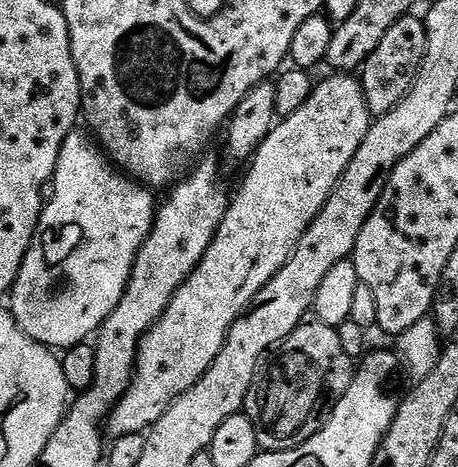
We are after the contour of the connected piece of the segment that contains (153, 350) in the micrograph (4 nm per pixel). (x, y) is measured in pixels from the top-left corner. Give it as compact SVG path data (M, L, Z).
M332 73L329 79L321 83L319 80L313 86L302 109L283 116L273 126L272 132L262 140L252 156L252 168L245 173L240 188L231 196L210 249L206 249L202 261L174 293L160 320L140 338L130 385L106 420L106 431L112 439L126 433L147 432L160 420L162 413L166 413L166 409L170 409L170 405L174 405L174 401L178 401L178 397L182 397L182 393L186 393L186 389L195 385L206 369L210 369L234 321L248 310L250 301L278 274L282 265L286 265L298 241L314 217L318 217L322 205L326 205L346 165L350 165L354 153L358 153L358 145L362 145L362 137L366 137L369 122L364 88L360 86L359 78L352 73Z

